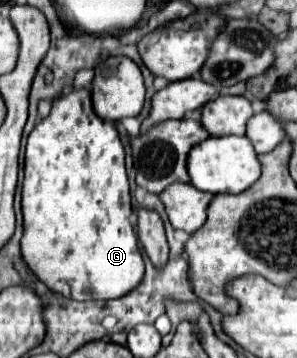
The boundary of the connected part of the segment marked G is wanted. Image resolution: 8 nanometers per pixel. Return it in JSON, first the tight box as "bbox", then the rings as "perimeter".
{"bbox":[22,91,144,301],"perimeter":[[[70,91],[52,103],[52,111],[30,133],[22,183],[24,233],[22,259],[38,273],[48,289],[74,301],[118,299],[132,291],[144,277],[138,237],[132,225],[132,197],[124,167],[124,147],[114,123],[100,119],[92,109],[90,91]]]}

